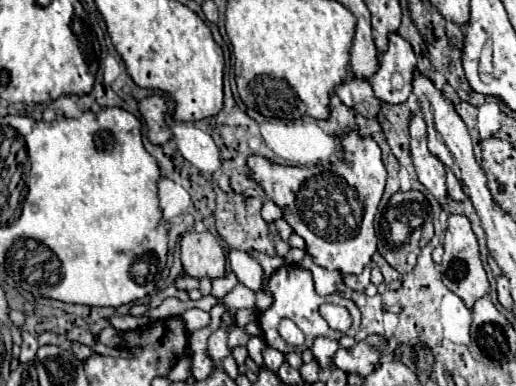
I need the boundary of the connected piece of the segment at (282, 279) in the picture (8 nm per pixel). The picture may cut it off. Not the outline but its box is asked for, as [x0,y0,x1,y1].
[258,265,360,353]

